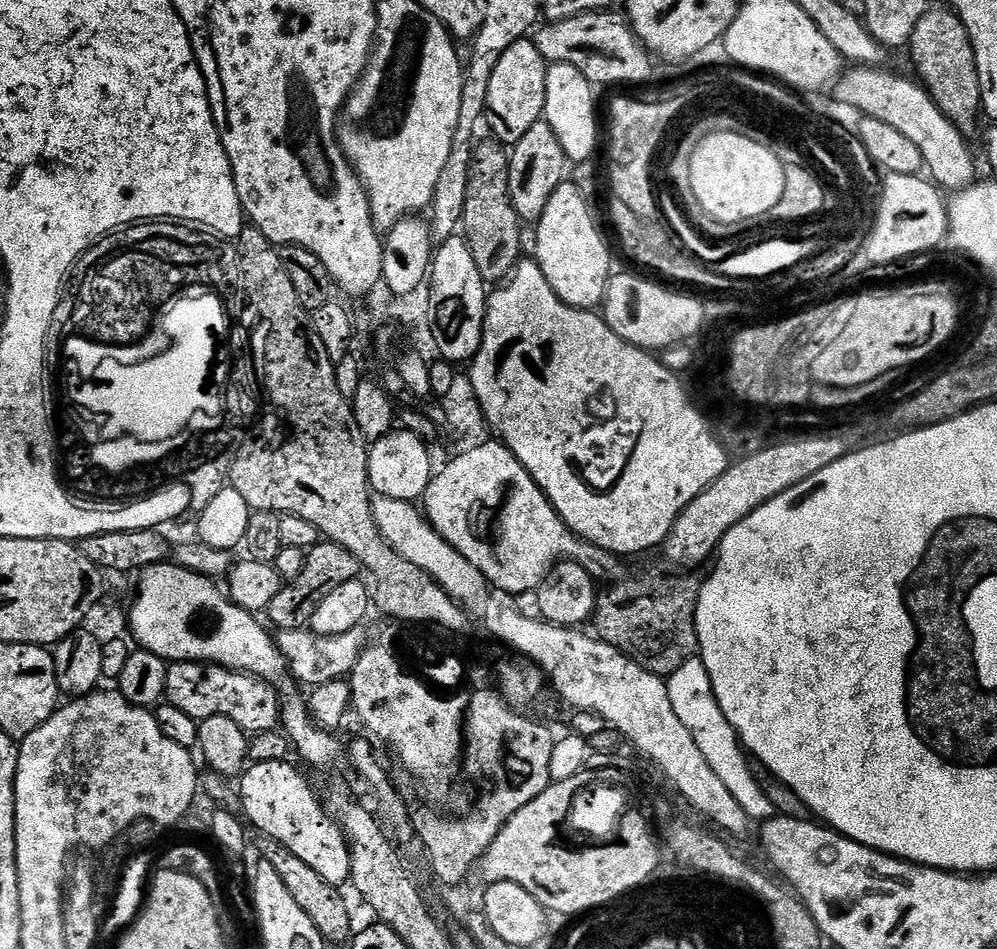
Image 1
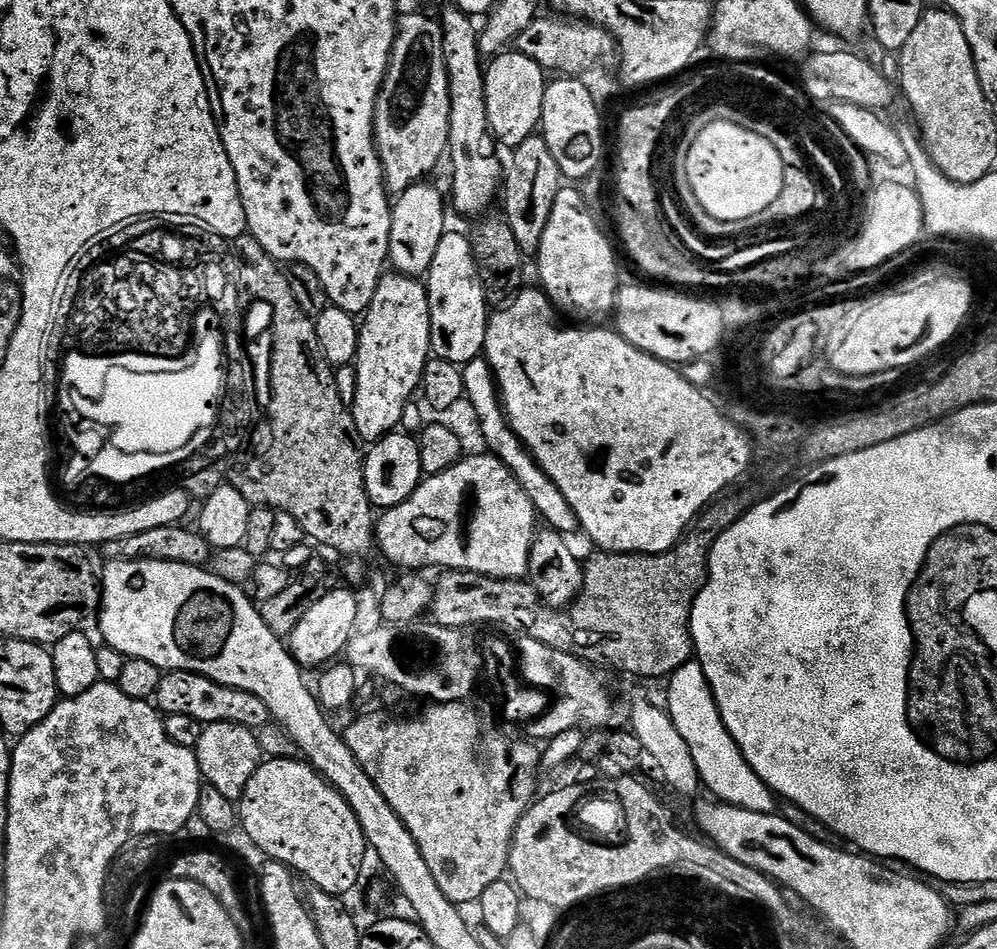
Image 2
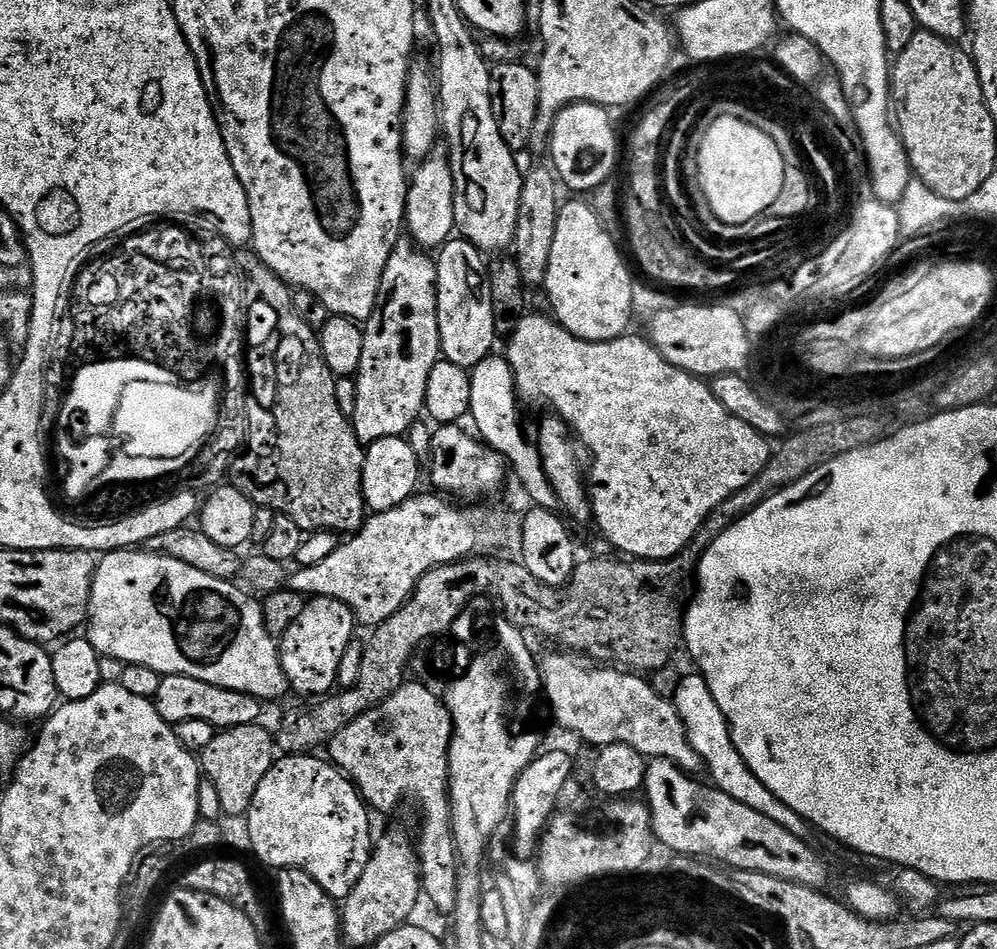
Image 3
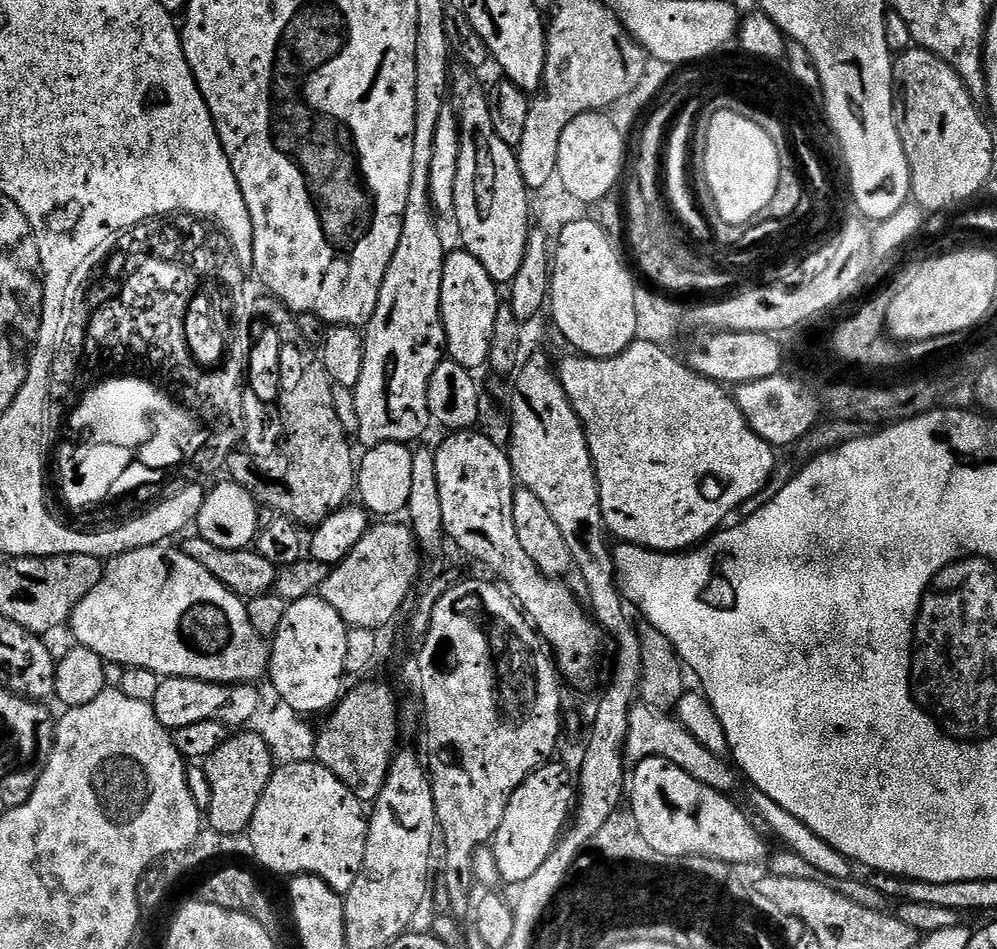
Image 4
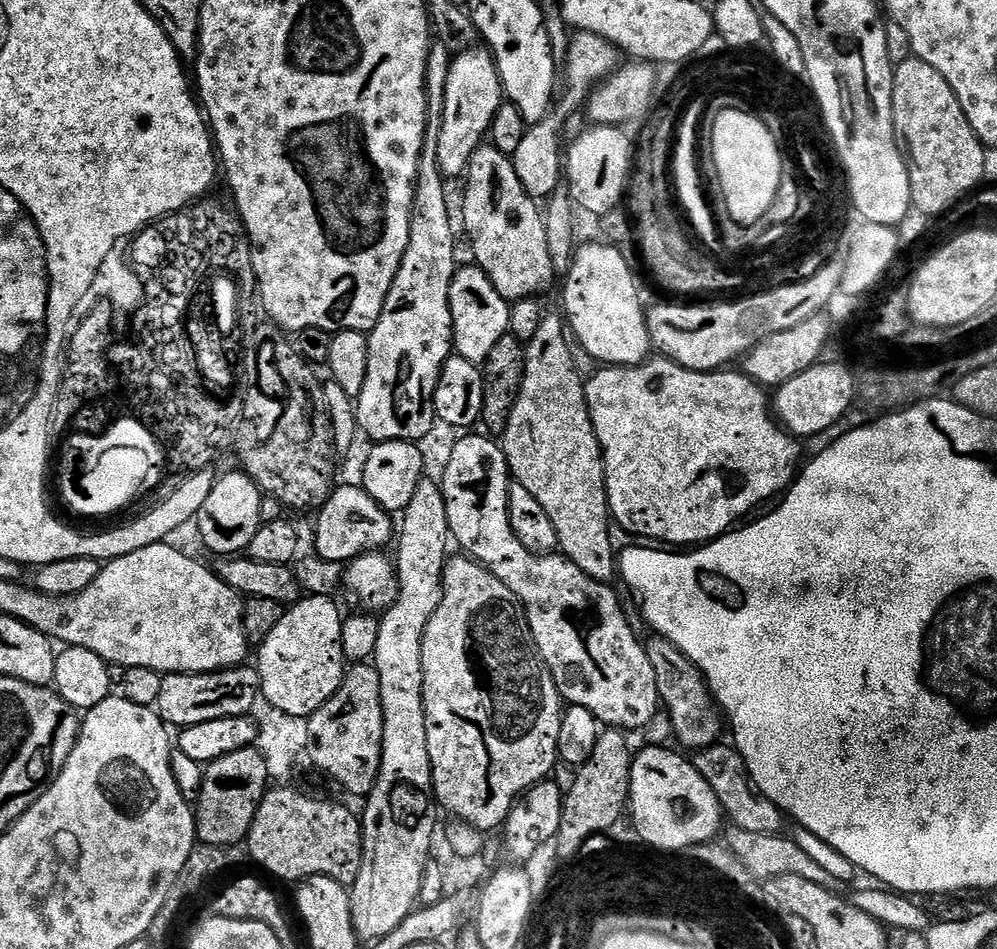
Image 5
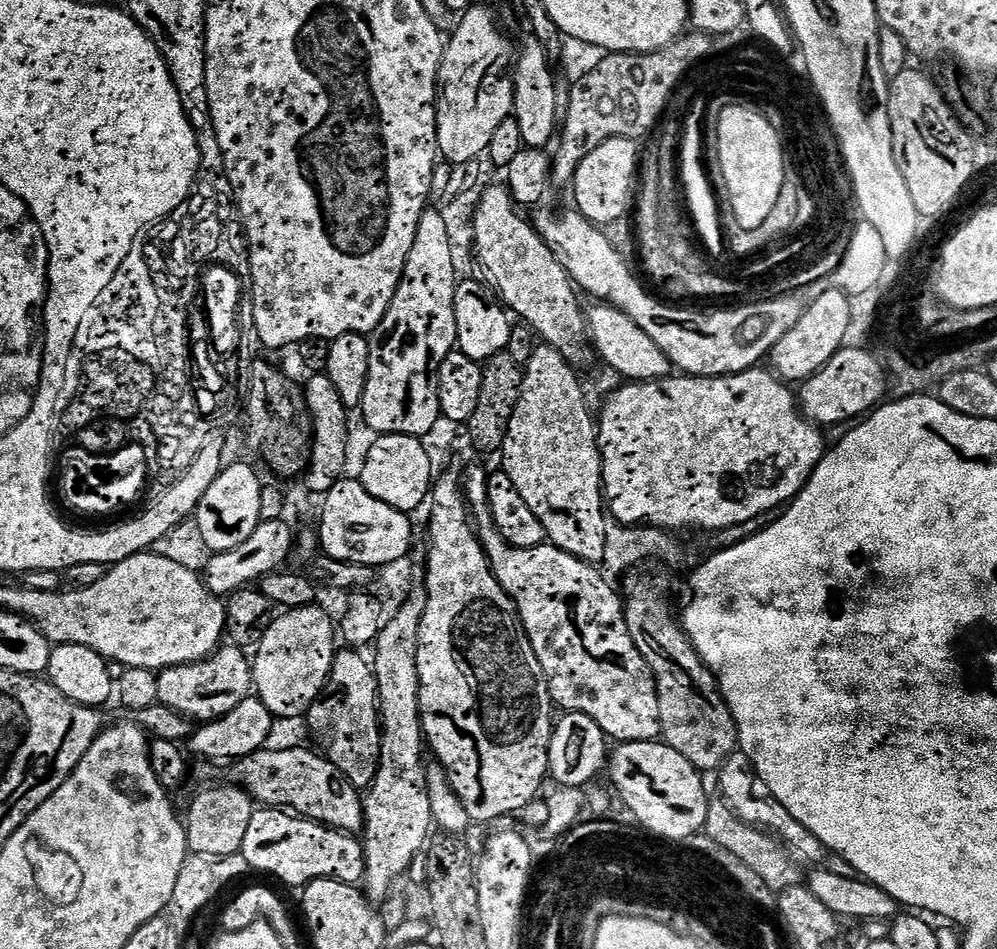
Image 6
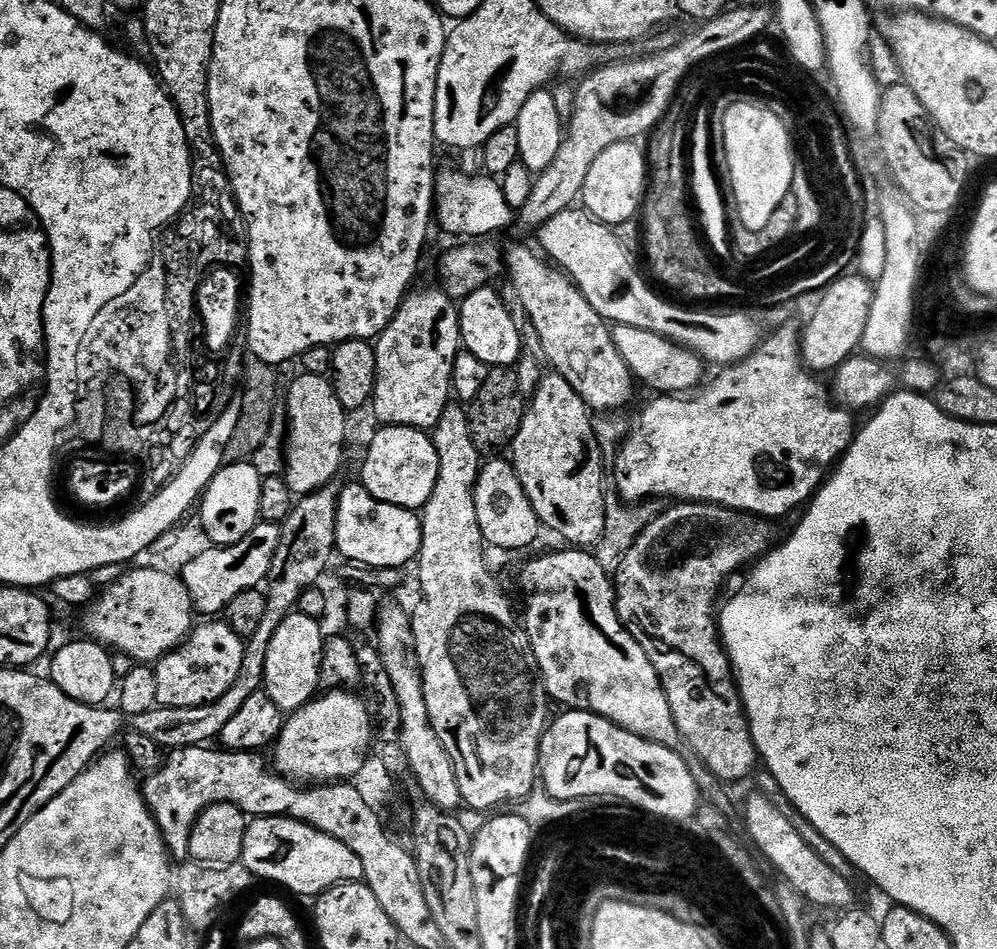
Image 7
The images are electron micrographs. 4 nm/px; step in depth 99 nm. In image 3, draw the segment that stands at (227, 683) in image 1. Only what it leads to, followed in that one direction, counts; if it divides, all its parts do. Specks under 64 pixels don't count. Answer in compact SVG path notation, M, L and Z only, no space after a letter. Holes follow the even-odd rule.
M165 676L158 686L158 694L154 697L158 714L167 724L177 725L190 722L190 718L198 718L198 722L210 722L217 728L233 728L255 724L261 719L261 701L250 694L242 694L238 690L226 690L218 686L210 686L206 682L198 682L198 678L185 676Z

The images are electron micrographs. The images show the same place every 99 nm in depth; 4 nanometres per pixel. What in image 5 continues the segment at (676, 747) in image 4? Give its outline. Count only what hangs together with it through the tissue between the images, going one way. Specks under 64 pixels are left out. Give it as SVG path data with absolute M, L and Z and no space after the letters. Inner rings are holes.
M717 742L709 748L699 749L691 757L693 766L698 774L702 774L702 778L706 778L706 782L710 782L710 790L714 790L723 815L727 819L729 816L735 827L751 833L777 835L782 829L780 827L786 823L784 813L777 804L770 802L770 798L766 798L766 794L762 794L762 790L758 790L742 754L731 743L724 743Z

